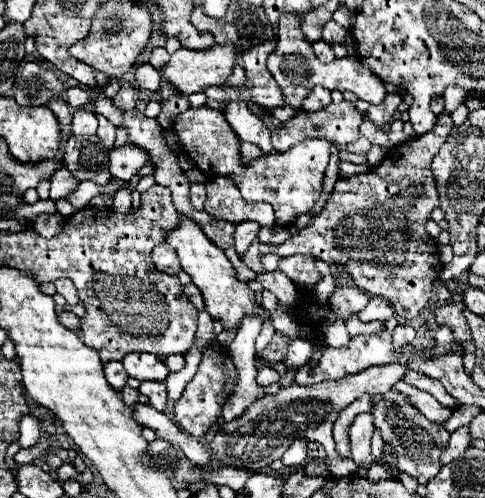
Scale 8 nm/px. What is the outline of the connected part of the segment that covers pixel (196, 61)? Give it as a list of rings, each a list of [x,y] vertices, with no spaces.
[[[214,44],[212,48],[206,48],[206,50],[180,48],[178,52],[174,52],[170,56],[170,62],[160,70],[160,74],[166,76],[180,94],[190,96],[190,94],[200,92],[200,90],[204,90],[208,86],[222,86],[222,84],[226,84],[226,80],[232,74],[232,68],[236,66],[238,54],[240,54],[240,48],[236,48],[236,44],[224,44],[224,46]]]

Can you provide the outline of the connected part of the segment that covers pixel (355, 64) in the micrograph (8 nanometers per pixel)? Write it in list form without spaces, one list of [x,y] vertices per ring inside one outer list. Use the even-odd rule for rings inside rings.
[[[292,14],[280,16],[278,30],[280,30],[280,38],[278,38],[276,50],[272,52],[272,56],[268,56],[268,70],[274,76],[274,80],[278,82],[278,86],[280,86],[286,106],[302,108],[304,96],[308,94],[308,90],[312,86],[324,86],[326,90],[354,92],[360,100],[366,100],[368,104],[380,104],[384,100],[384,96],[386,96],[384,84],[358,58],[348,56],[348,58],[338,60],[338,64],[322,64],[314,56],[312,46],[304,40],[304,36],[300,32],[300,20],[296,20],[296,16],[292,16]]]

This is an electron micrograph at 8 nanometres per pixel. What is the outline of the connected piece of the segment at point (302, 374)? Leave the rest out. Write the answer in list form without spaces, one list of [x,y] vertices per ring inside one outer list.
[[[388,330],[380,332],[380,334],[368,334],[368,336],[354,336],[350,340],[348,346],[344,348],[324,348],[324,354],[320,356],[316,368],[312,366],[302,366],[295,374],[294,381],[301,386],[307,386],[324,382],[324,380],[340,380],[344,376],[350,376],[350,374],[356,374],[356,372],[362,372],[364,368],[370,368],[370,366],[380,366],[380,364],[390,364],[394,360],[398,360],[402,354],[410,354],[412,352],[412,346],[404,346],[400,352],[394,352],[392,350],[392,334]]]

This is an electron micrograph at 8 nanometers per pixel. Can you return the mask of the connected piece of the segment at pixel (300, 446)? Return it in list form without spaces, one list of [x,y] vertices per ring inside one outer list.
[[[304,438],[296,440],[296,442],[284,452],[282,462],[284,462],[286,466],[302,466],[302,464],[306,462],[306,444],[308,444],[308,440],[304,440]]]

